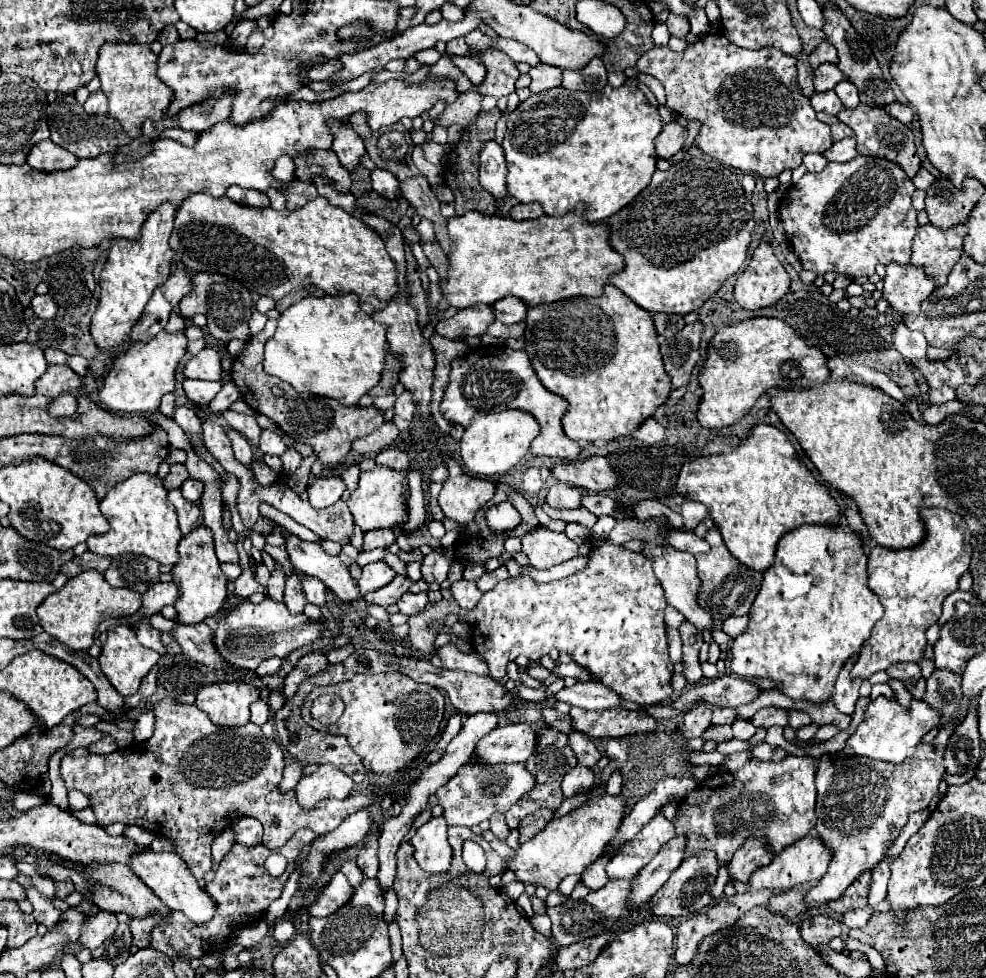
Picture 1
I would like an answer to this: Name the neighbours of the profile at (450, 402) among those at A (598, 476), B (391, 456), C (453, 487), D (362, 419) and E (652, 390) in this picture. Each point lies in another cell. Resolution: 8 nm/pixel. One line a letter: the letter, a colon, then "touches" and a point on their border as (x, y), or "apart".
A: touches (570, 461)
B: apart
C: apart
D: apart
E: touches (552, 393)

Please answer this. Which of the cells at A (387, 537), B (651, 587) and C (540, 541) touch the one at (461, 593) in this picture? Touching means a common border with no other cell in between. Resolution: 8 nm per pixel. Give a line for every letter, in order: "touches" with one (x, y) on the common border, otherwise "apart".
A: apart
B: touches (466, 609)
C: apart

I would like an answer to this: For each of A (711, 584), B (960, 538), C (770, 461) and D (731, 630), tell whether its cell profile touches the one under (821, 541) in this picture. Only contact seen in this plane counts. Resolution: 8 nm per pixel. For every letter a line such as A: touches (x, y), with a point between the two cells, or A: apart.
A: touches (757, 594)
B: touches (879, 602)
C: touches (793, 530)
D: touches (744, 630)

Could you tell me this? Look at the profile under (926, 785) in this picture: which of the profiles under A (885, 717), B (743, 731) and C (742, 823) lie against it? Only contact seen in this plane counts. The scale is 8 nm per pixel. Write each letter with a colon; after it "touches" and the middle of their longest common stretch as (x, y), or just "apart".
A: touches (879, 759)
B: apart
C: touches (816, 794)

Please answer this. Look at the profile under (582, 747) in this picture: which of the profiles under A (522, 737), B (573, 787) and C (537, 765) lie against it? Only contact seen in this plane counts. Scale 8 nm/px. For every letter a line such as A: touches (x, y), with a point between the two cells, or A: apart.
A: apart
B: touches (584, 766)
C: touches (571, 749)

